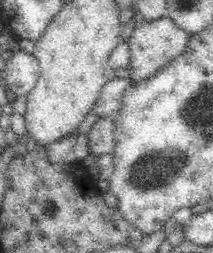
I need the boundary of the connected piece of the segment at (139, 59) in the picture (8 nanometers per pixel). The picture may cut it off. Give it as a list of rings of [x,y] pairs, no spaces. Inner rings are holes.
[[[170,16],[138,23],[128,39],[131,47],[131,58],[128,65],[129,76],[134,81],[139,81],[158,72],[161,68],[170,64],[172,60],[178,59],[184,52],[187,52],[192,38],[193,34],[179,26]]]

